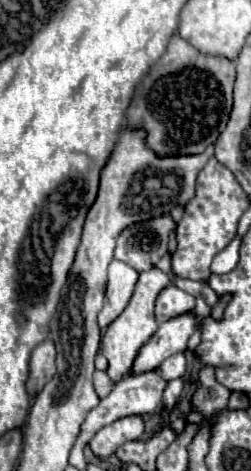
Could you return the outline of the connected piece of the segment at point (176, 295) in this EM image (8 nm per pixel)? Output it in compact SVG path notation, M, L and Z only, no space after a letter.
M172 284L164 288L156 300L156 322L162 324L170 318L182 316L184 312L192 312L192 310L194 310L194 296L182 292Z

